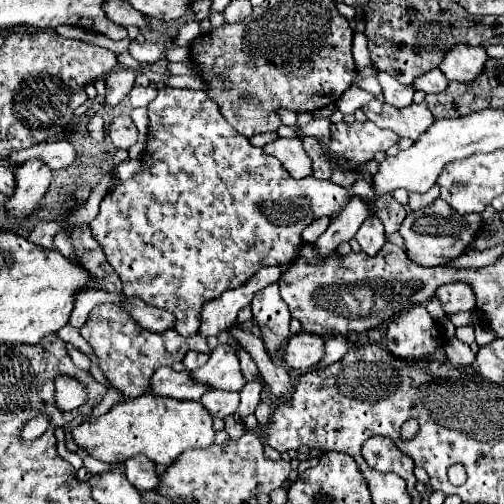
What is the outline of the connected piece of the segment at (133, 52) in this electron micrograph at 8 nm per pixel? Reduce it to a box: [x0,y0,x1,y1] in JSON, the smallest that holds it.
[129,41,165,63]

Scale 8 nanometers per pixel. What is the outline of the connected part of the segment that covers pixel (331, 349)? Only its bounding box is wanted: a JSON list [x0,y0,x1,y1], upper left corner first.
[317,337,351,369]

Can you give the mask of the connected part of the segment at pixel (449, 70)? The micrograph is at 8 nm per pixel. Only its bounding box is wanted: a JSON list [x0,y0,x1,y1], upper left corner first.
[439,43,485,83]

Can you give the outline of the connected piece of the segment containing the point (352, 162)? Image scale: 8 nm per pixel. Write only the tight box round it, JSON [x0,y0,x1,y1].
[303,121,399,179]

